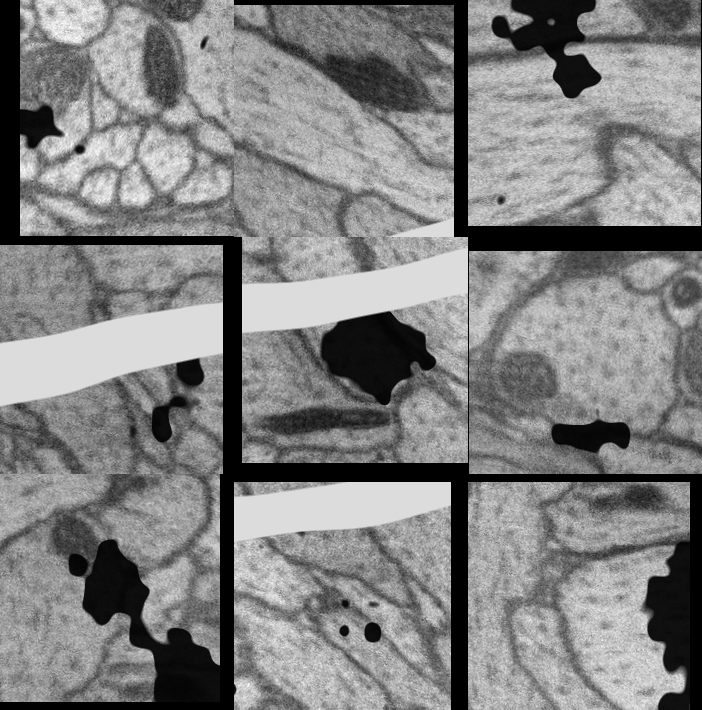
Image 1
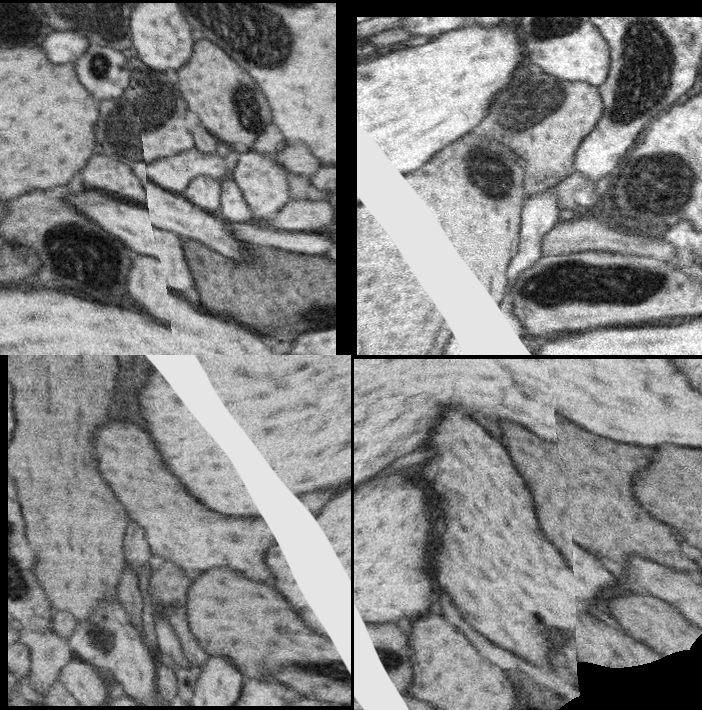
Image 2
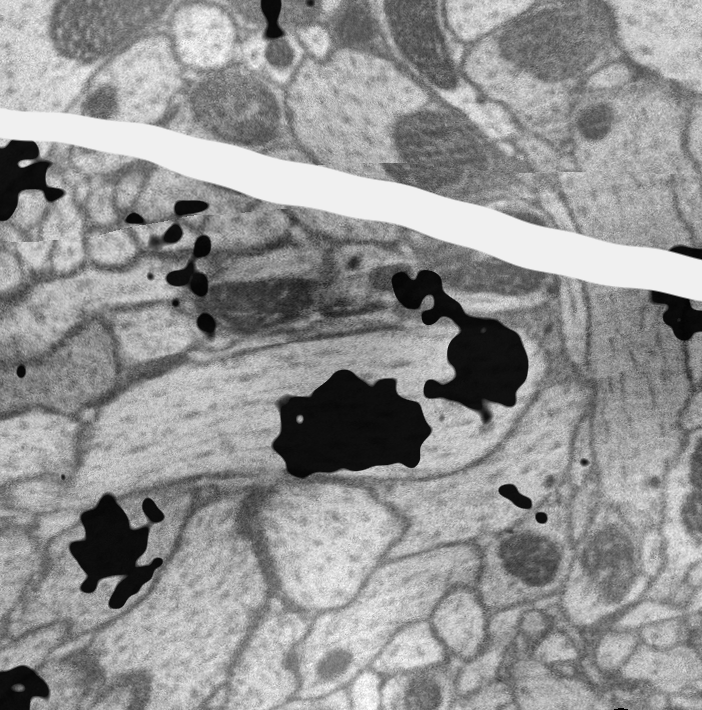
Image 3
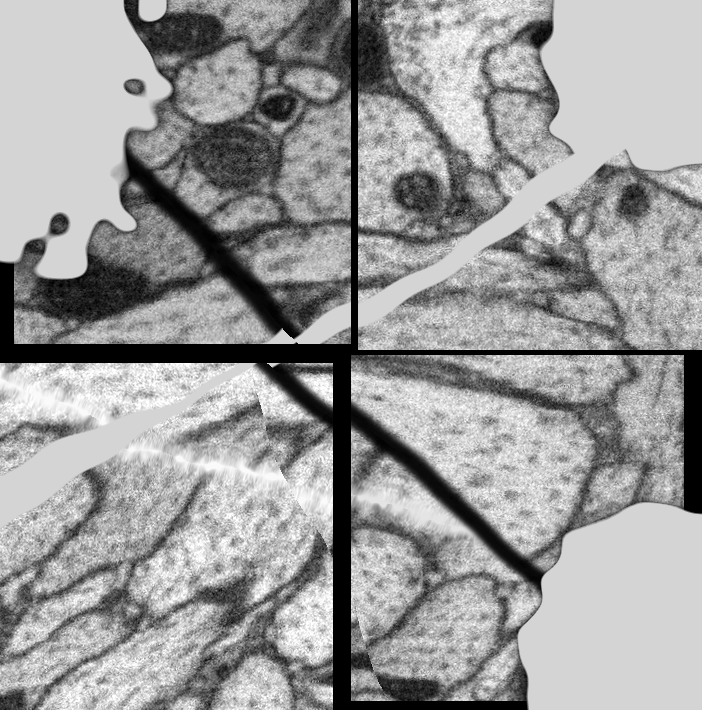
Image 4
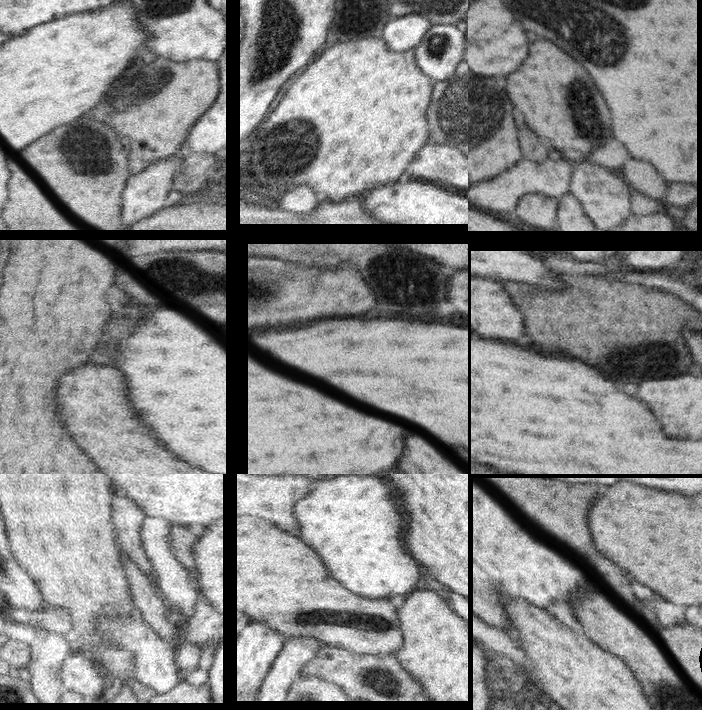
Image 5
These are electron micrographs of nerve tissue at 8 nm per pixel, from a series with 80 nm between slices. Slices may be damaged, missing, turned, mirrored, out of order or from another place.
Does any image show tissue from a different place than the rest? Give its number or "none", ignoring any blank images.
none

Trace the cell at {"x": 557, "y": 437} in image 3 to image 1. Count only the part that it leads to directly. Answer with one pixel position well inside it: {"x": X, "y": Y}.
{"x": 133, "y": 260}

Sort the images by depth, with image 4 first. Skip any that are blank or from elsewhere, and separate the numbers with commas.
4, 1, 5, 2, 3

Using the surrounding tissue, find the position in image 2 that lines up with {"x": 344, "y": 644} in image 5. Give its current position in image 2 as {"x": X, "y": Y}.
{"x": 304, "y": 694}

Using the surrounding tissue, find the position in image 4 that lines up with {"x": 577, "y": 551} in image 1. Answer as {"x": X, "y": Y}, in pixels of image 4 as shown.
{"x": 571, "y": 403}

